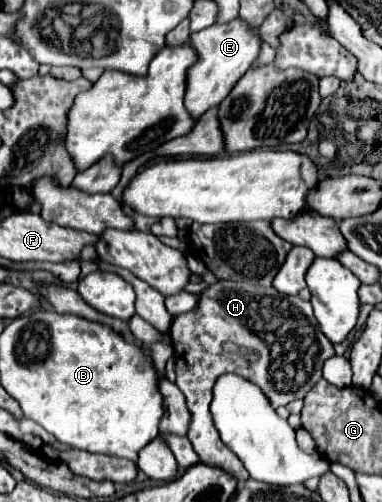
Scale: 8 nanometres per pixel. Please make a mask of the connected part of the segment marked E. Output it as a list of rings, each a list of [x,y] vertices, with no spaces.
[[[233,19],[225,25],[211,25],[197,33],[191,33],[191,47],[197,53],[197,61],[187,69],[187,91],[185,91],[185,109],[199,119],[207,109],[217,107],[241,79],[241,75],[251,67],[253,59],[259,55],[261,39],[253,29],[241,21]]]

